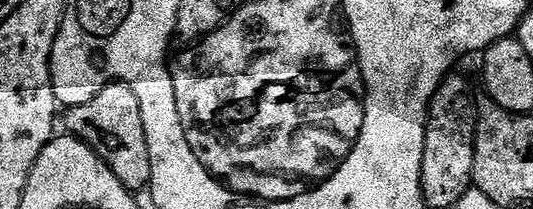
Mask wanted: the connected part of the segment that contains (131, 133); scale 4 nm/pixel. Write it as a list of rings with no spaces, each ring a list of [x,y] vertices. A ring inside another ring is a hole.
[[[108,83],[96,97],[92,97],[92,101],[69,108],[64,115],[64,127],[105,161],[123,187],[132,193],[149,188],[152,161],[148,153],[148,137],[144,133],[144,117],[140,113],[140,101],[136,101],[136,93],[132,93],[127,83]]]

